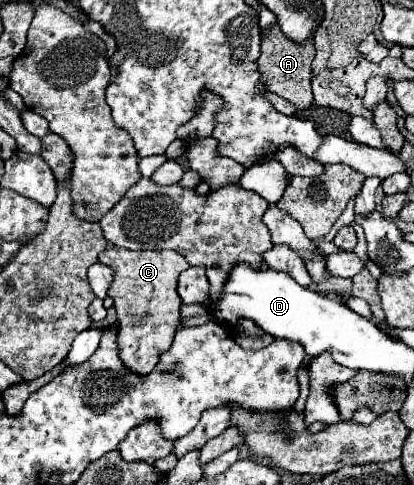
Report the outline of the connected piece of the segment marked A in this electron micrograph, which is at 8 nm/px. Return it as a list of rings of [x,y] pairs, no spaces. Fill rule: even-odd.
[[[274,23],[270,29],[262,31],[262,55],[258,59],[258,69],[262,73],[262,81],[270,93],[276,93],[284,99],[288,99],[292,105],[298,109],[308,109],[312,105],[312,89],[310,89],[310,79],[312,79],[312,59],[316,55],[312,39],[306,39],[306,43],[296,43],[290,41]]]

